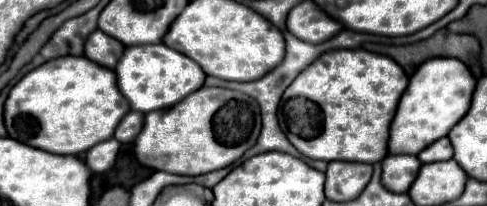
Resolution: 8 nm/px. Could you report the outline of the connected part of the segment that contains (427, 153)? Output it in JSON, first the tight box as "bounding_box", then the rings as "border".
{"bounding_box":[419,137,453,163],"border":[[[441,137],[435,143],[431,143],[429,147],[425,147],[419,155],[421,163],[435,163],[435,161],[449,161],[453,157],[453,145],[449,141],[449,137]]]}

